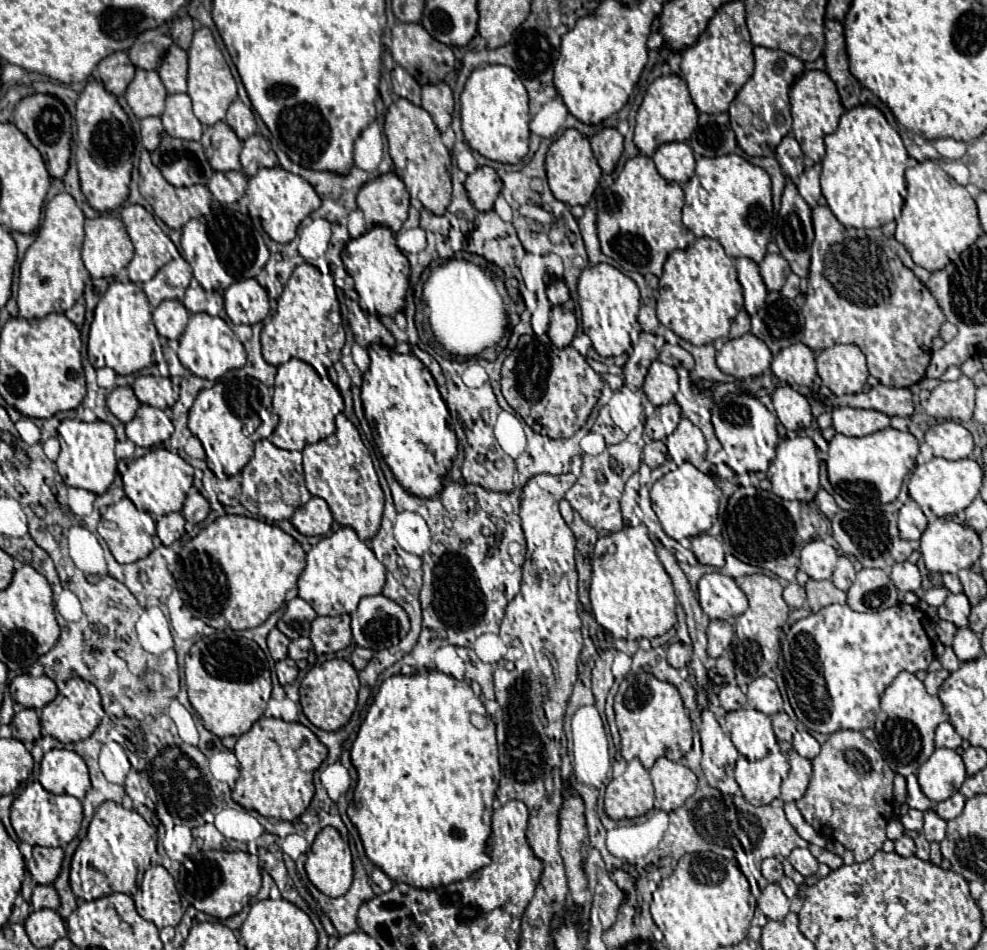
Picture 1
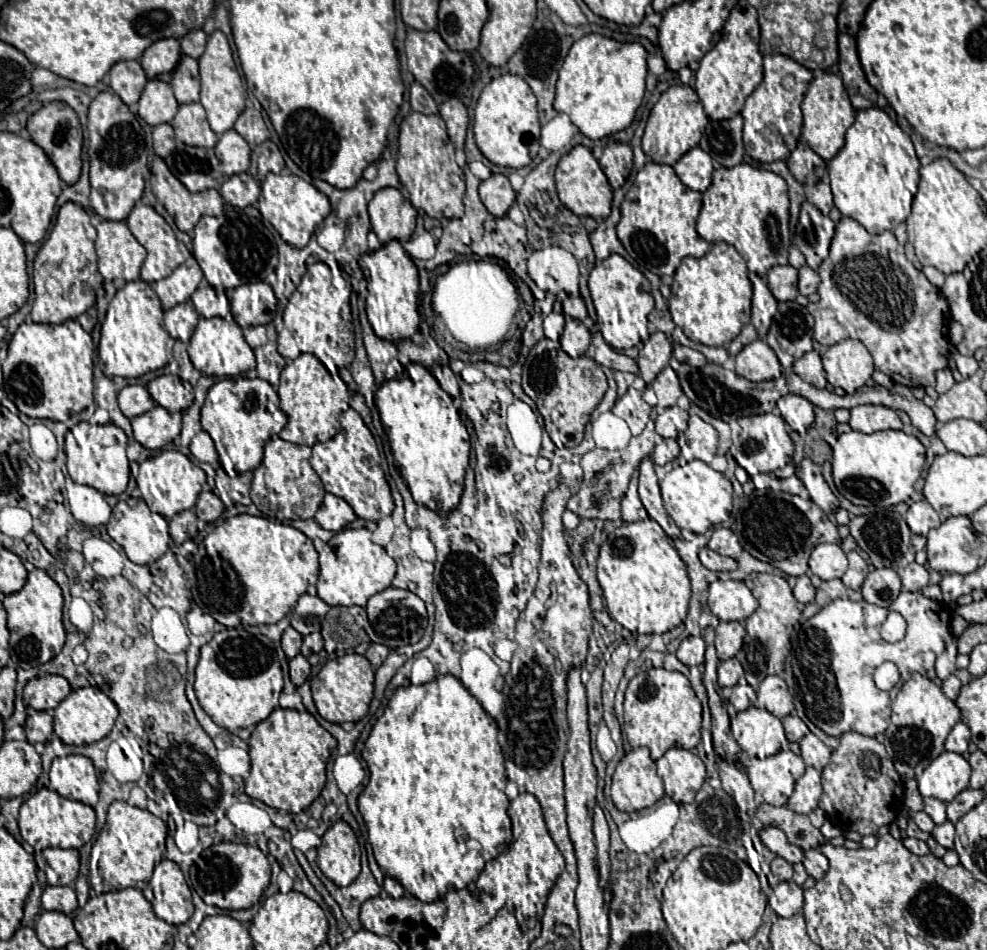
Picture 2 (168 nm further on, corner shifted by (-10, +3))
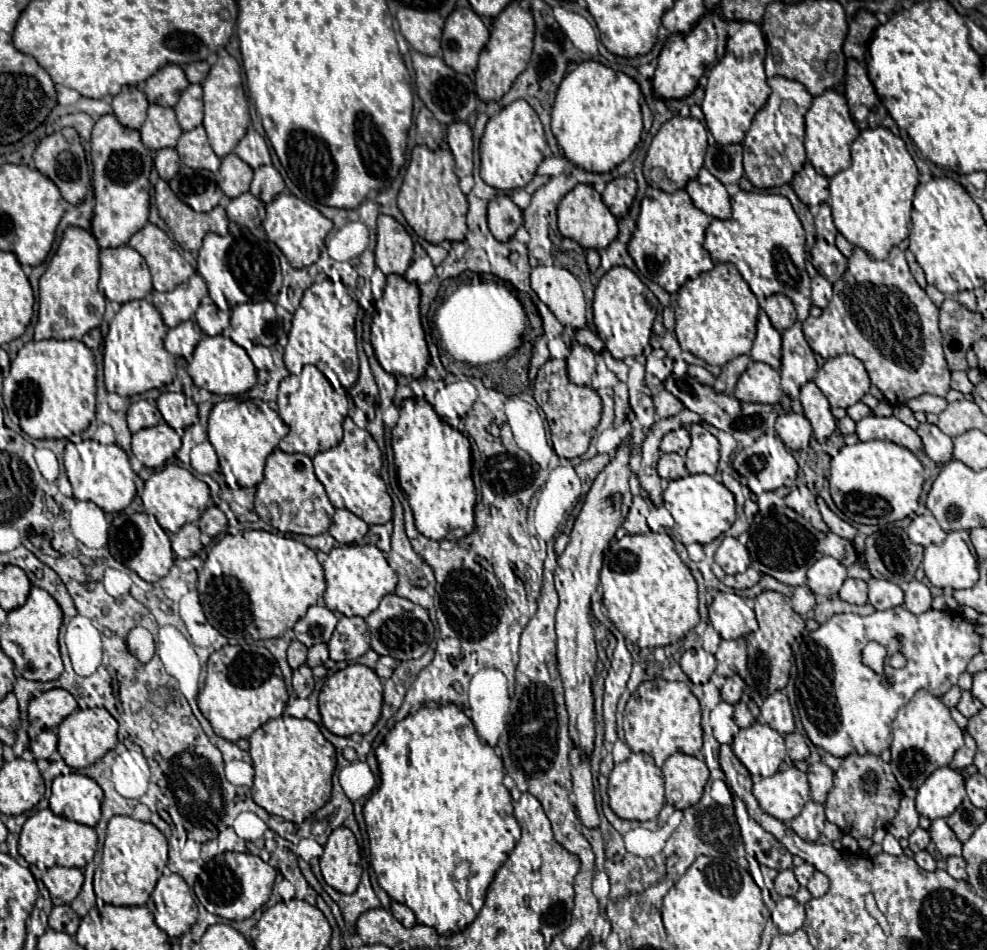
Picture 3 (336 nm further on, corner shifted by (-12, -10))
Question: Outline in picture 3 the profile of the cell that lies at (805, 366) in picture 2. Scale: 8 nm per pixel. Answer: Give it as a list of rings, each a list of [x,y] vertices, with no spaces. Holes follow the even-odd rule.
[[[814,380],[806,382],[800,388],[800,402],[804,408],[804,416],[814,428],[814,436],[824,442],[836,430],[836,418],[830,414],[830,404]]]

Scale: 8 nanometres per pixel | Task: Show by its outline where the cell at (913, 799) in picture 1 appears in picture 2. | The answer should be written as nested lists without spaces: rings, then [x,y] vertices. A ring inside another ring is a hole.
[[[924,799],[924,811],[932,817],[932,821],[936,825],[942,825],[946,823],[946,803],[944,801],[938,801],[938,799]]]

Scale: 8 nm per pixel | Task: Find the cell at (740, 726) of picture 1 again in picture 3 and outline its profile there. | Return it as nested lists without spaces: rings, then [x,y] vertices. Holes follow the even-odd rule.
[[[758,722],[734,736],[732,750],[752,776],[772,776],[786,758],[784,738]]]

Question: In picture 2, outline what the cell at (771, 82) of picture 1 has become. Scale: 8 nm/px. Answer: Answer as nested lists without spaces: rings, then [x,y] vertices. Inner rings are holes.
[[[784,55],[764,57],[764,81],[746,99],[742,109],[744,117],[744,149],[758,163],[774,163],[786,159],[798,145],[802,133],[800,103],[812,81],[812,73]]]

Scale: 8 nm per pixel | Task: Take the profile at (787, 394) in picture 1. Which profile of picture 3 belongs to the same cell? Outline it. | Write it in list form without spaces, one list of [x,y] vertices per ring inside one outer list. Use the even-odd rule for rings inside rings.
[[[796,412],[782,414],[776,420],[775,430],[790,450],[808,448],[810,438],[812,438],[812,426],[810,426],[808,418],[804,418],[804,414],[796,414]]]

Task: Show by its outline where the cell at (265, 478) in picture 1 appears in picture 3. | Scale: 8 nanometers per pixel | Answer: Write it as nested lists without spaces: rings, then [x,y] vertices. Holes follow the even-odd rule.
[[[276,448],[266,460],[264,480],[258,484],[254,510],[266,524],[270,524],[282,534],[316,536],[328,532],[336,508],[330,504],[324,486],[318,482],[312,460],[304,454],[286,454]]]

